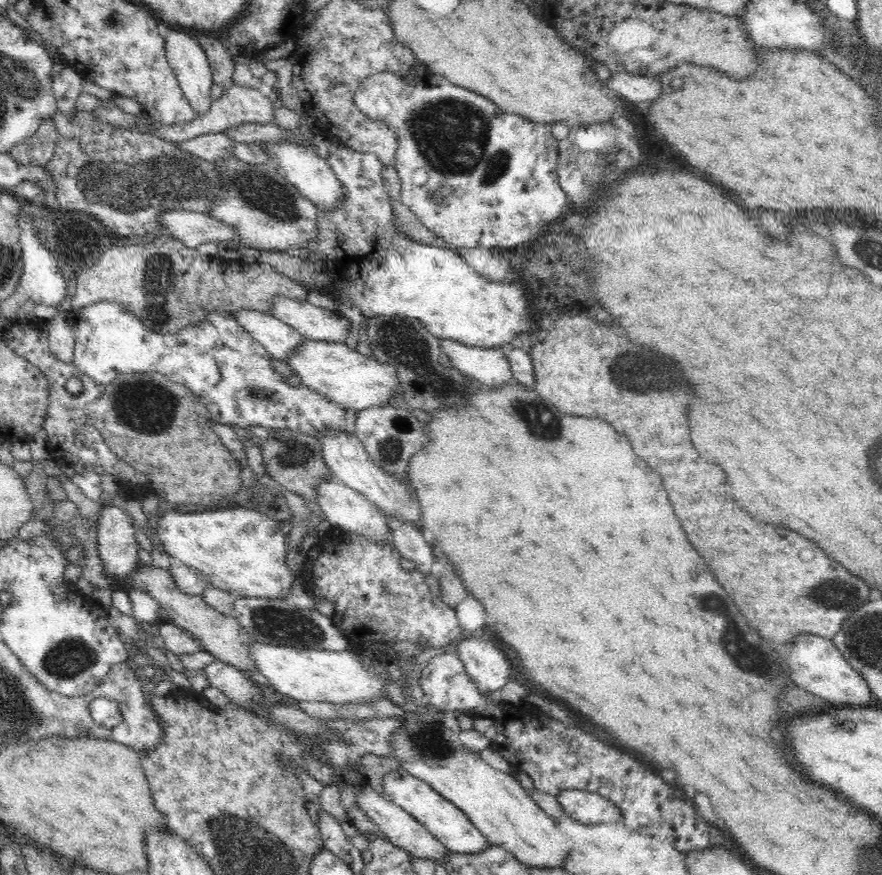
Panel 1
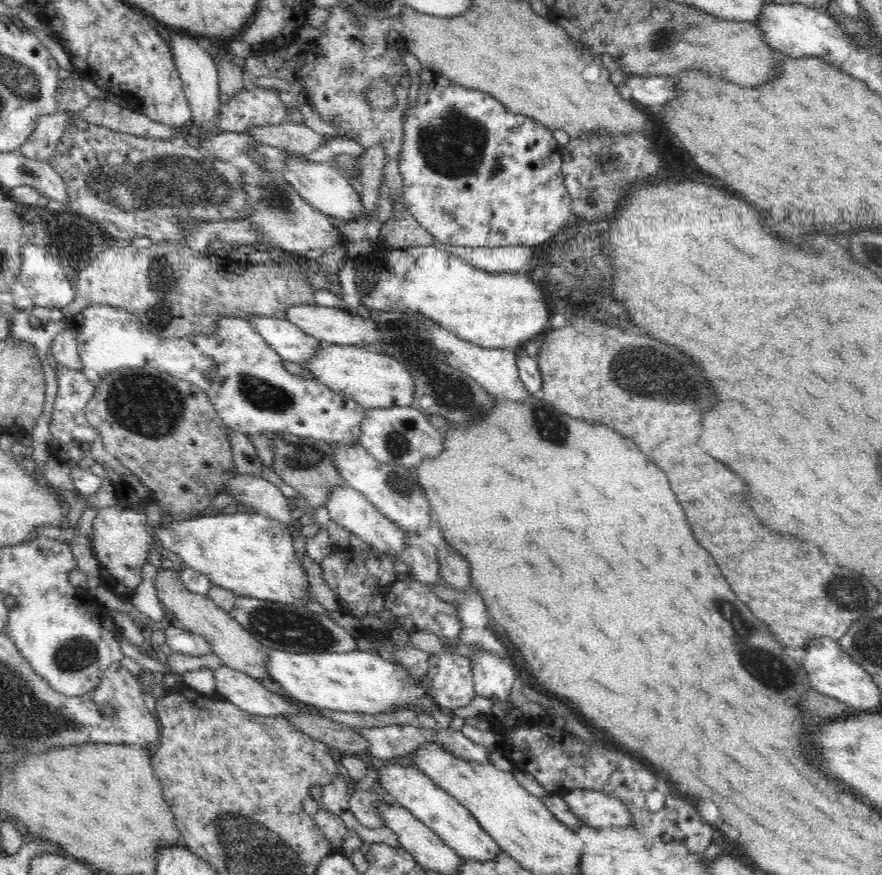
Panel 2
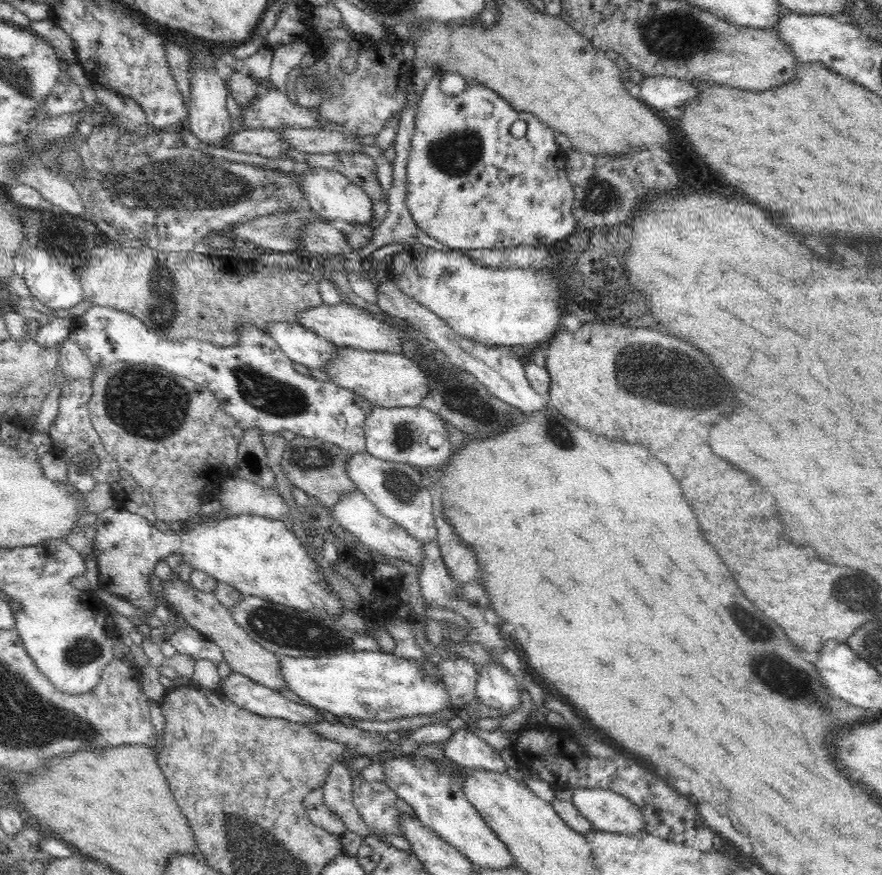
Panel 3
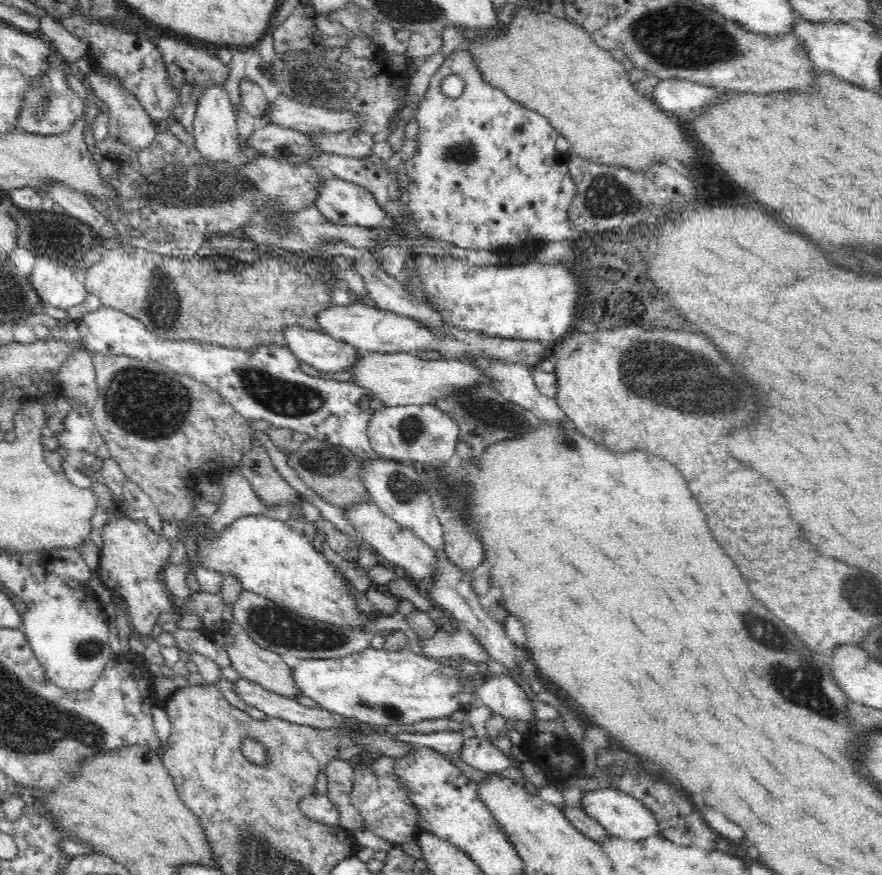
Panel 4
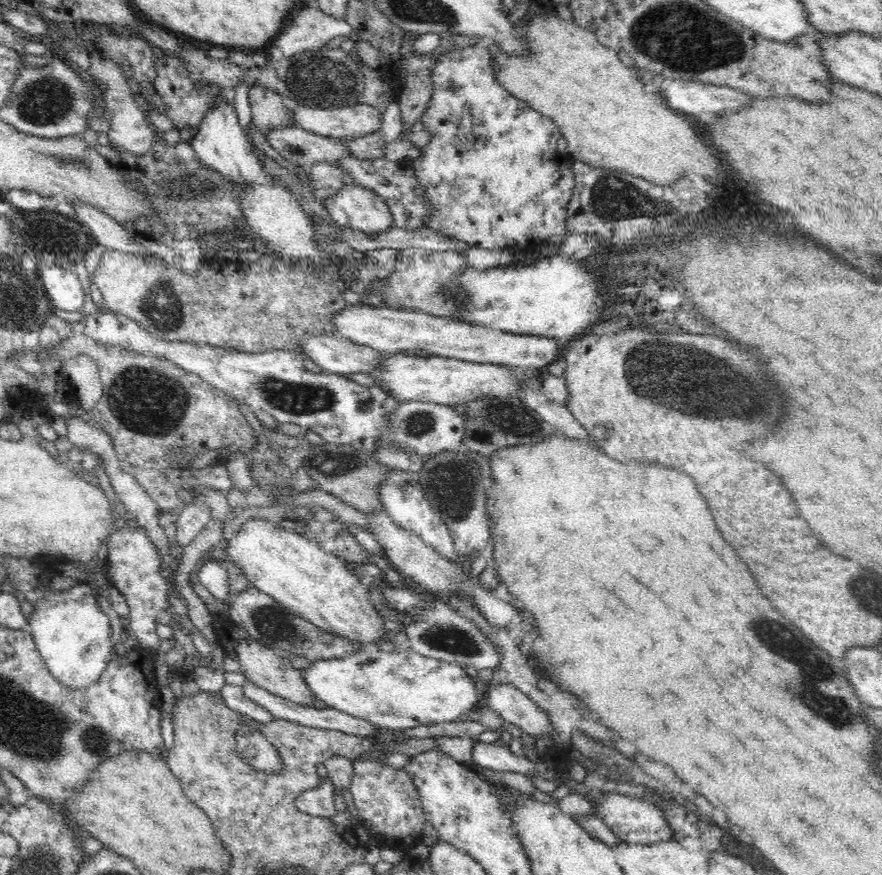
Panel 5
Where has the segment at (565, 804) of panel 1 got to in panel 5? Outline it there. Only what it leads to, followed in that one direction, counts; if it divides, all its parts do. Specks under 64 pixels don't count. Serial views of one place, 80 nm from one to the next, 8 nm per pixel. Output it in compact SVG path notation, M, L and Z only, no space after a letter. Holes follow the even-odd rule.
M602 794L596 798L598 811L597 818L606 823L606 827L612 830L612 833L622 841L629 843L659 843L662 841L672 841L673 835L668 821L664 819L664 813L659 807L652 803L644 802L638 798L624 796L624 794Z

